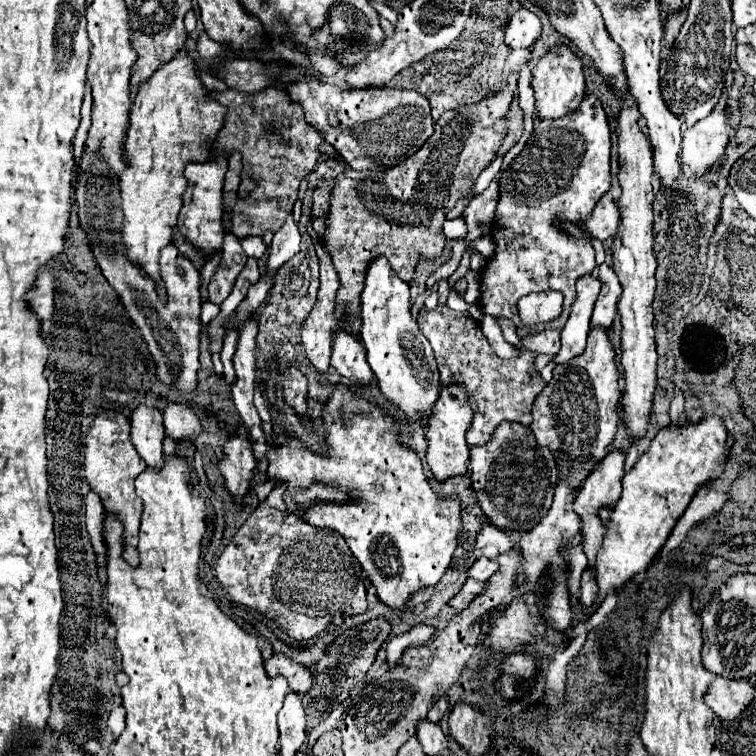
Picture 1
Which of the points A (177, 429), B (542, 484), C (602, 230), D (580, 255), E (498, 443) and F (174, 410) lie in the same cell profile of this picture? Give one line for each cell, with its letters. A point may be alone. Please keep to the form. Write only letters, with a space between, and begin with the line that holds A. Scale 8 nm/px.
A F
B E
C
D

